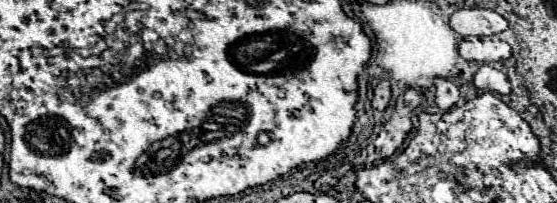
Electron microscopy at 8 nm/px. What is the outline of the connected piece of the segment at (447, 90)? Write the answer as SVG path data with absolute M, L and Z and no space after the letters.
M434 78L436 84L436 104L442 110L450 110L458 102L458 86L444 78Z

